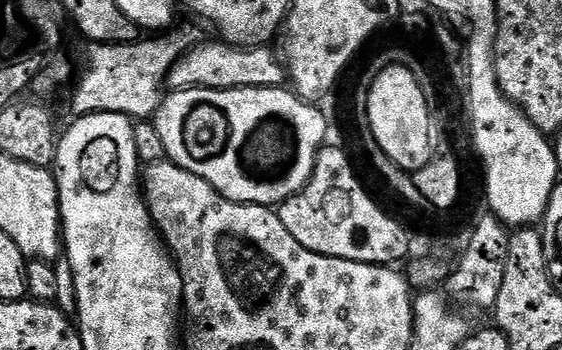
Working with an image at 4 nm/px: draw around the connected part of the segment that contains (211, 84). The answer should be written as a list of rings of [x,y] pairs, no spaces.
[[[204,41],[185,51],[172,65],[168,83],[175,91],[187,91],[193,87],[200,89],[244,89],[245,87],[280,87],[287,82],[288,74],[279,56],[269,50],[269,46],[234,47],[231,43]]]

